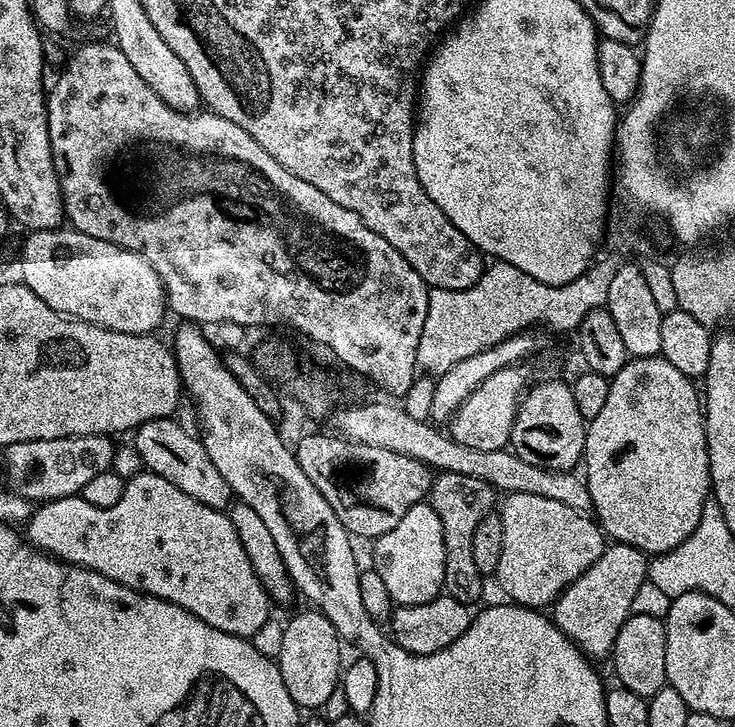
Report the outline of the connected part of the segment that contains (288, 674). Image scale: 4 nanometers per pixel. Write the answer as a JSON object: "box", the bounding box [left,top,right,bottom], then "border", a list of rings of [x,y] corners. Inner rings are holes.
{"box":[278,610,342,710],"border":[[[315,610],[300,612],[284,624],[282,650],[278,657],[282,682],[286,682],[286,691],[294,698],[296,707],[301,710],[320,710],[324,703],[338,692],[342,675],[340,648],[342,641],[334,630],[330,618]]]}

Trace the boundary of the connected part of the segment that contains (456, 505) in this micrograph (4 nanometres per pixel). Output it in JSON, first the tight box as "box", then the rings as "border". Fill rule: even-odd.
{"box":[430,473,494,606],"border":[[[439,473],[433,479],[430,503],[434,514],[442,520],[442,538],[446,546],[446,574],[444,575],[444,592],[453,596],[458,602],[469,606],[484,592],[485,577],[481,576],[478,566],[474,566],[474,553],[470,538],[478,522],[493,511],[492,496],[494,489],[482,478],[474,478],[470,474]]]}

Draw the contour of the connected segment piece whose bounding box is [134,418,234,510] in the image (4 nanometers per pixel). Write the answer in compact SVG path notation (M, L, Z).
M165 418L163 420L151 420L141 424L135 429L134 447L142 458L145 469L158 478L166 478L178 490L185 494L190 494L202 506L211 508L227 509L233 503L234 497L226 478L218 474L218 466L214 466L214 461L210 459L210 454L206 454L206 446L199 435L191 436L176 418Z

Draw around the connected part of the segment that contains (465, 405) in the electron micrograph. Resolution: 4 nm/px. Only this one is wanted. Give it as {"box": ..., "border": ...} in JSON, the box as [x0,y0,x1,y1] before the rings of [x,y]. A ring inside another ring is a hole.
{"box":[450,366,529,452],"border":[[[513,366],[491,374],[462,402],[450,420],[452,439],[460,444],[471,446],[473,450],[483,452],[509,447],[512,438],[512,423],[516,417],[516,405],[520,403],[521,395],[529,383],[527,374],[521,368]]]}

